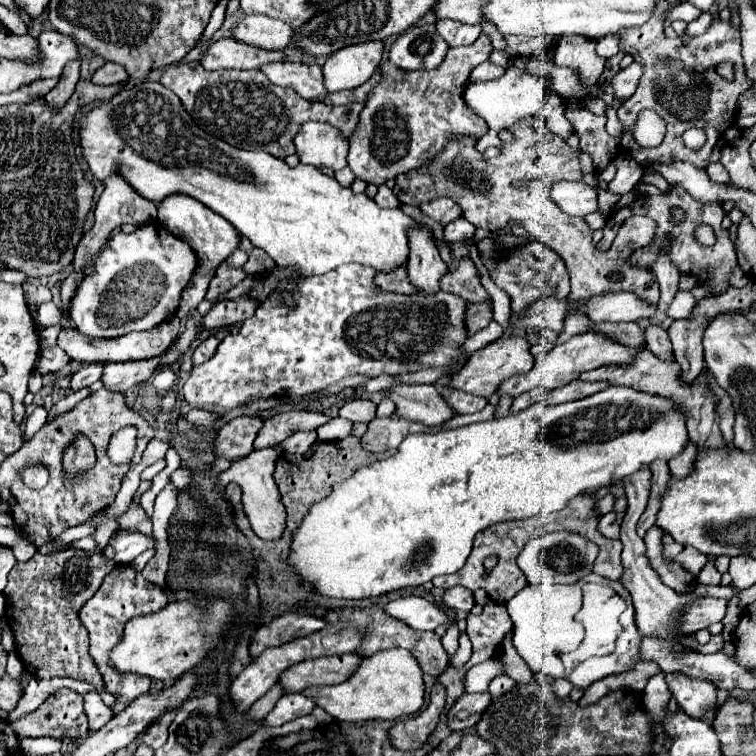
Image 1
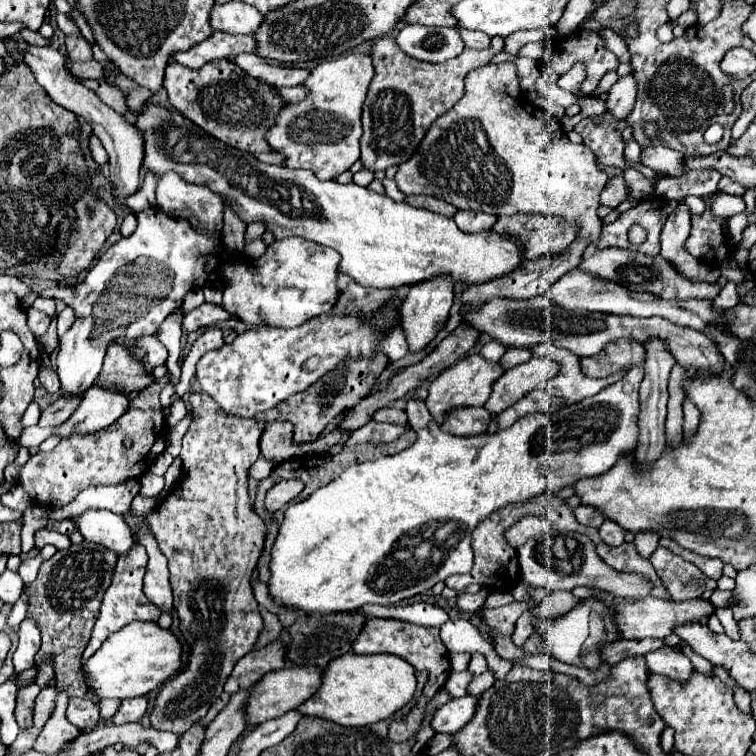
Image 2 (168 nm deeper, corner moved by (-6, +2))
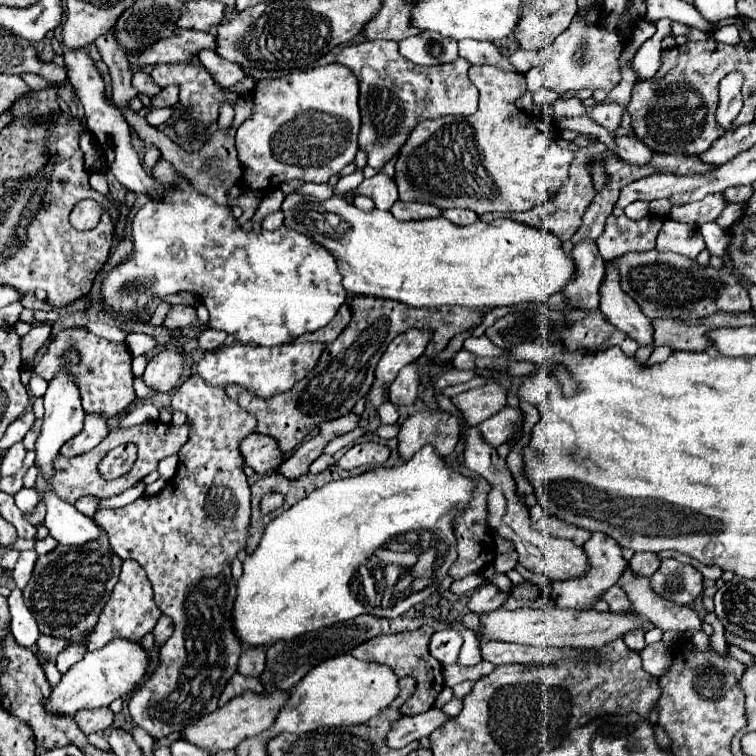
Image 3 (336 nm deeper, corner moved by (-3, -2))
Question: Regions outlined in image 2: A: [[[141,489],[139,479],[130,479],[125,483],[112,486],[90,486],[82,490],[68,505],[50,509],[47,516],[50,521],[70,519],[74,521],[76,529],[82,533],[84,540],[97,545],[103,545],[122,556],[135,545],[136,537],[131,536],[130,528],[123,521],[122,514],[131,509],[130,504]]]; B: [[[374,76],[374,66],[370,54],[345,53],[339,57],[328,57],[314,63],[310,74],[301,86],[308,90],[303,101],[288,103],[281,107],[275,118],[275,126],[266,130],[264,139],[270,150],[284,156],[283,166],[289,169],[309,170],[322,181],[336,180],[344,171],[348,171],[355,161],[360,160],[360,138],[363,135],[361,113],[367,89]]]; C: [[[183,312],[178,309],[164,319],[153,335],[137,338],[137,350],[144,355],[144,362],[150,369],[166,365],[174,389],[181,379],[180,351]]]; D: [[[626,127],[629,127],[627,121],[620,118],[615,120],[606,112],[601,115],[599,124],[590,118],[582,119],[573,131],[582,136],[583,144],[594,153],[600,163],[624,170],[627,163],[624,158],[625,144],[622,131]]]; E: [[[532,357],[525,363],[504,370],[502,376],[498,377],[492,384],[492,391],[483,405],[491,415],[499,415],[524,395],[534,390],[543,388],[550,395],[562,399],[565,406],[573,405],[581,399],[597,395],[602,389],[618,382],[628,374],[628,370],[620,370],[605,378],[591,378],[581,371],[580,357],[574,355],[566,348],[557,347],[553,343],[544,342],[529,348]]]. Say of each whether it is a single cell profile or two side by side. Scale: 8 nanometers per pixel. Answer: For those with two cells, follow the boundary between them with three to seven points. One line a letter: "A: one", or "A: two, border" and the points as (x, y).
A: two, border (121, 515), (105, 508), (96, 507), (78, 513), (72, 518)
B: one
C: two, border (152, 336), (167, 351), (166, 364)
D: one
E: two, border (533, 356), (543, 356), (553, 360), (558, 366), (557, 371), (541, 387)

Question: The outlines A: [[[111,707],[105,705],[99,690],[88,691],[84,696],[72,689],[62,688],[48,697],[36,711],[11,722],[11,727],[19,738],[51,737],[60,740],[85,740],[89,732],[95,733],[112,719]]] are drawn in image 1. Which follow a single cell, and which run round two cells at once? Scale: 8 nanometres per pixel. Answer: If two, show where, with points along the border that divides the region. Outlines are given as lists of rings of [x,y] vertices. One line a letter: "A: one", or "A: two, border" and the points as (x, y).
A: two, border (83, 696), (82, 708), (88, 721), (89, 731)

